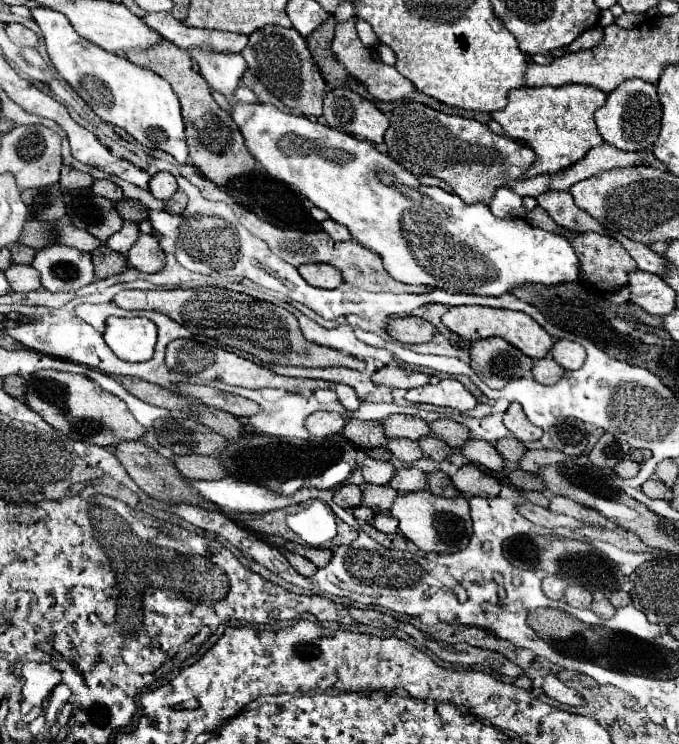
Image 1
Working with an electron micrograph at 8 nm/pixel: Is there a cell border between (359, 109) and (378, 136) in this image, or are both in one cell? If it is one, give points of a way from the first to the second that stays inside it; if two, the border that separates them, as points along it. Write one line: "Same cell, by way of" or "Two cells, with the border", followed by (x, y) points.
Same cell, by way of (376, 132)

